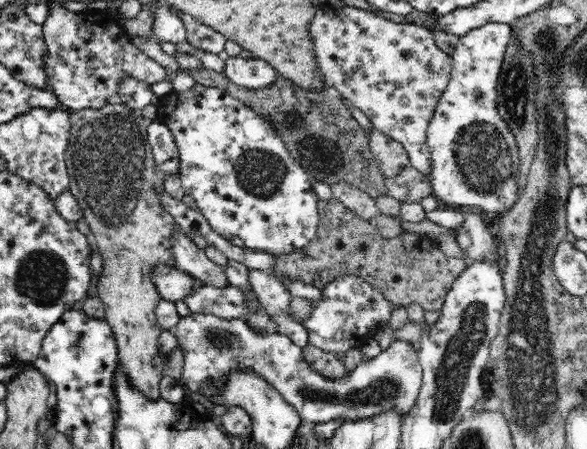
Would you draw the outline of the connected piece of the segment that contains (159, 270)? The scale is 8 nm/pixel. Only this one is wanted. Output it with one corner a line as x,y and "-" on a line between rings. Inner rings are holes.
155,264
150,278
153,279
153,286
157,287
157,294
161,295
162,299
174,303
188,298
193,287
201,285
201,282
192,278
190,274
175,266
164,264

